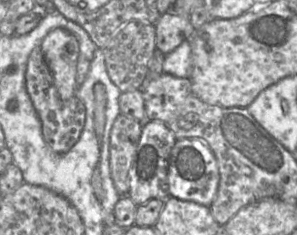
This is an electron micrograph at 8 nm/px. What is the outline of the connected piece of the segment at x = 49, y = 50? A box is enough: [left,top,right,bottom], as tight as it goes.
[40,28,80,101]

